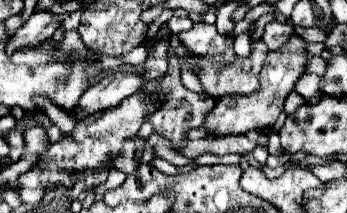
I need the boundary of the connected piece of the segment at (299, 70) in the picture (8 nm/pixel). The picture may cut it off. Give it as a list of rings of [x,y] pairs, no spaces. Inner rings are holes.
[[[269,52],[263,68],[259,72],[259,88],[247,96],[241,94],[225,94],[217,100],[217,104],[213,106],[213,110],[209,110],[205,114],[203,126],[207,128],[207,138],[225,138],[225,136],[245,136],[249,130],[257,130],[257,128],[265,128],[275,124],[277,116],[283,110],[283,102],[285,96],[293,90],[295,82],[299,80],[299,76],[303,74],[303,66],[307,62],[307,56],[291,56],[285,52]]]

